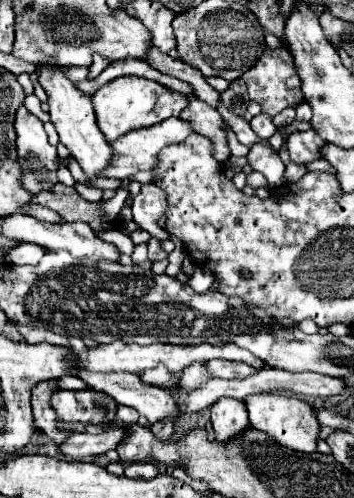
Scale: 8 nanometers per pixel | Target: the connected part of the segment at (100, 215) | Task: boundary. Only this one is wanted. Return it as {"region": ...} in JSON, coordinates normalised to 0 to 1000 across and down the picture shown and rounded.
{"region":[[[184,369],[150,373],[138,382],[150,398],[121,398],[121,386],[105,390],[105,410],[144,418],[161,426],[184,446],[246,446],[268,466],[314,462],[325,442],[336,438],[336,426],[359,402],[359,382],[331,382],[325,398],[314,402],[280,402],[280,406],[246,406],[223,394],[212,378],[195,378]]]}

